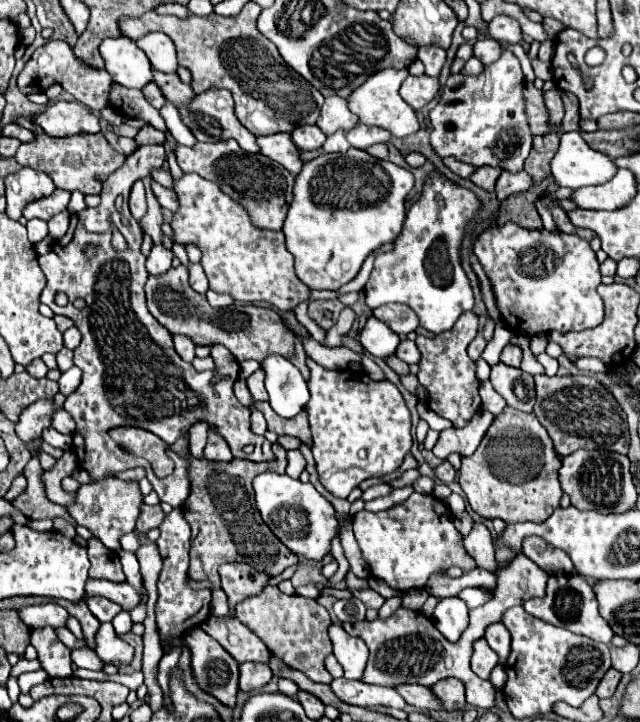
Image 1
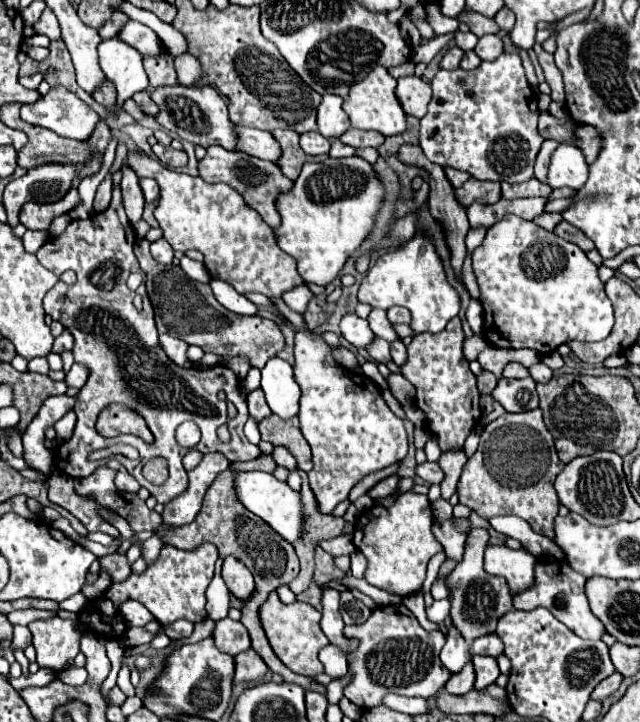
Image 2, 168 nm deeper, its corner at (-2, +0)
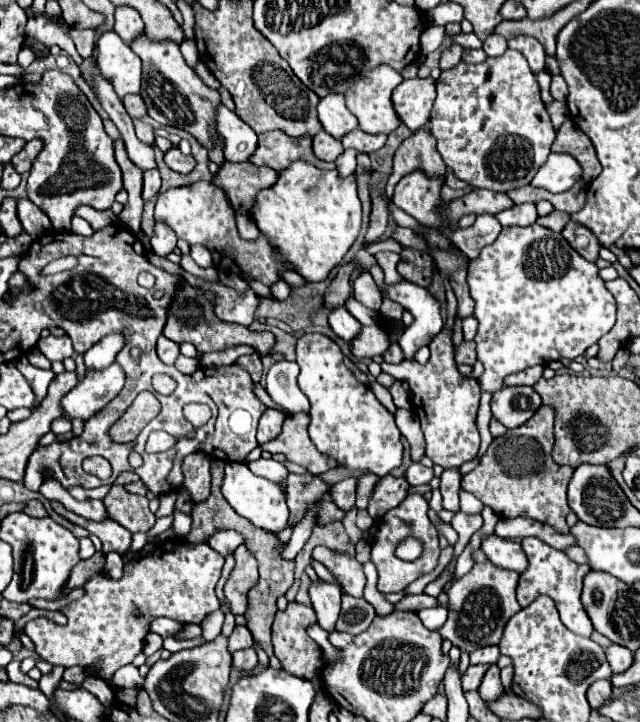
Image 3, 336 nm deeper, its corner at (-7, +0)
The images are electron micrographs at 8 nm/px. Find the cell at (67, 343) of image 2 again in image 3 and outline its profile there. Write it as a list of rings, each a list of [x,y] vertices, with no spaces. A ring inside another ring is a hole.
[[[49,335],[47,339],[39,339],[39,351],[49,361],[63,361],[65,357],[73,357],[73,345],[67,335],[63,335],[63,337]]]

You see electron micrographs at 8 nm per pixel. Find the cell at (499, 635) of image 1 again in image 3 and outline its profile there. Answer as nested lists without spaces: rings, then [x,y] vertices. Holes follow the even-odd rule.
[[[493,645],[493,647],[481,647],[475,653],[471,653],[471,665],[479,665],[479,663],[491,665],[491,663],[497,663],[499,657],[501,657],[501,653],[499,653],[497,645]]]

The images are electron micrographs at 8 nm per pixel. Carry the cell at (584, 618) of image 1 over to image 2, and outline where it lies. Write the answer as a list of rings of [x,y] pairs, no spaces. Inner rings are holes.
[[[540,559],[534,567],[534,585],[512,597],[514,609],[530,611],[536,607],[546,607],[558,621],[562,621],[578,637],[600,639],[604,629],[602,629],[602,623],[590,613],[590,607],[588,607],[588,601],[584,595],[584,583],[586,583],[586,577],[582,573],[574,571],[566,561]]]

